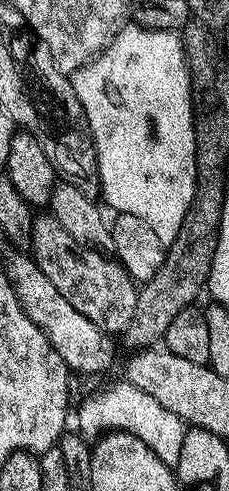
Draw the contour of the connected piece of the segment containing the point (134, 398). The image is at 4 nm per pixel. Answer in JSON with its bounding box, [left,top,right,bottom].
[75,383,187,467]

